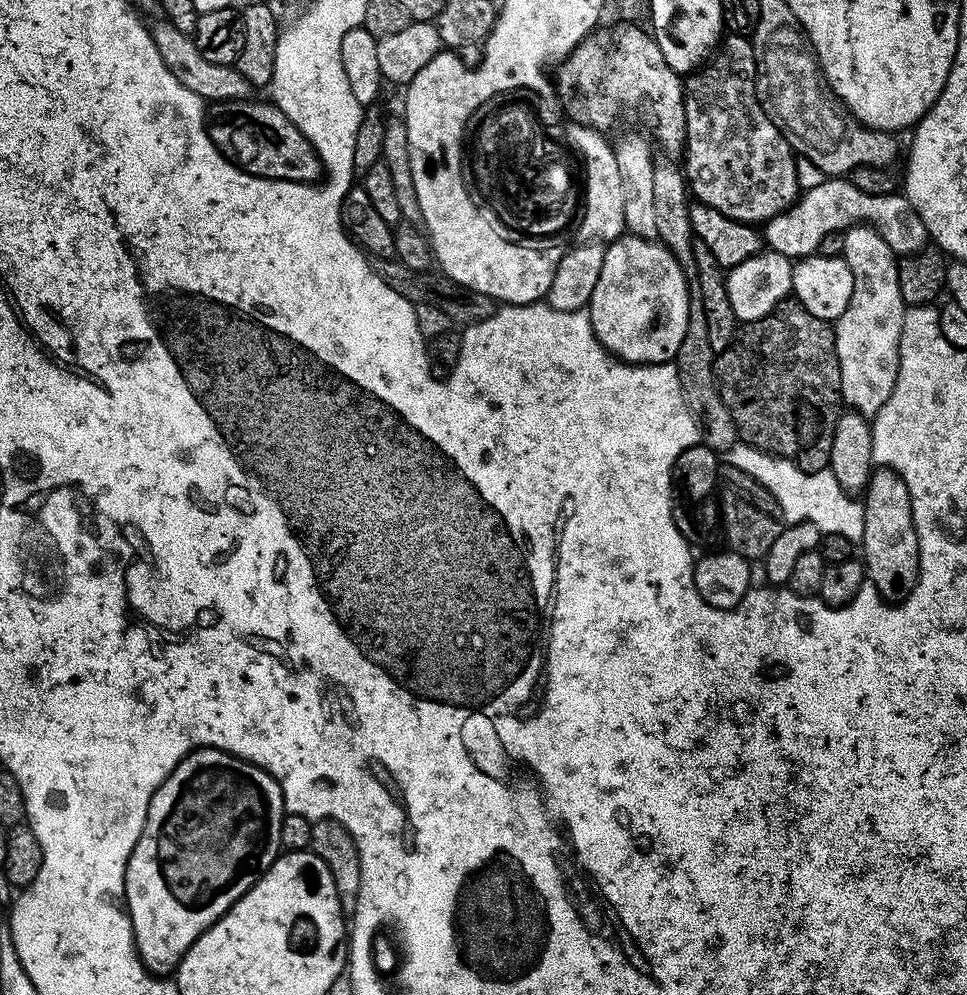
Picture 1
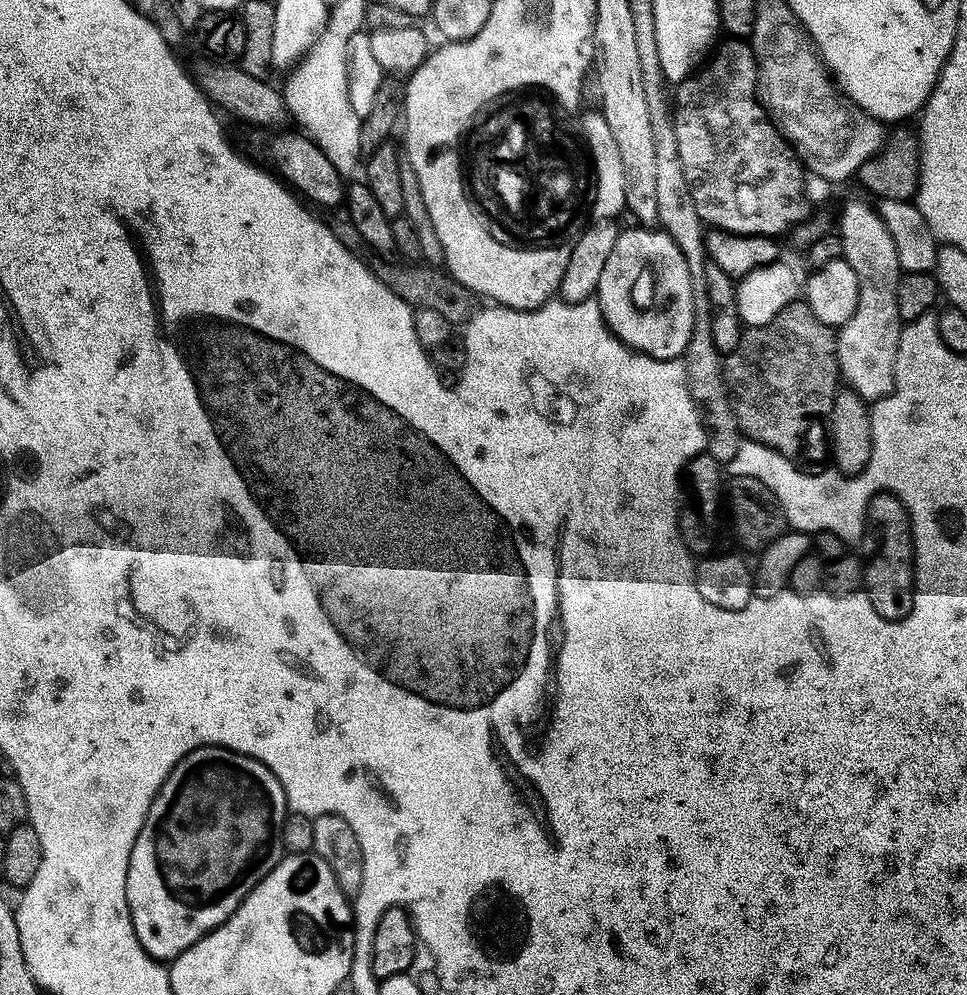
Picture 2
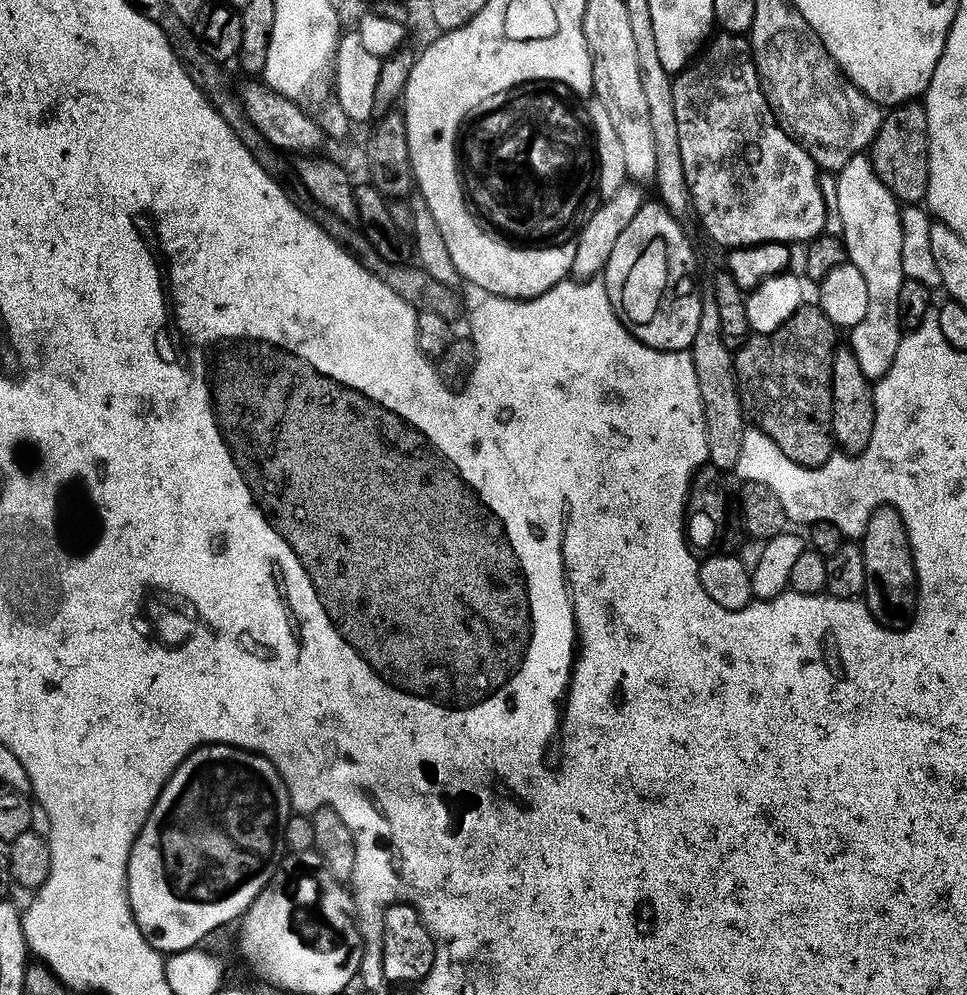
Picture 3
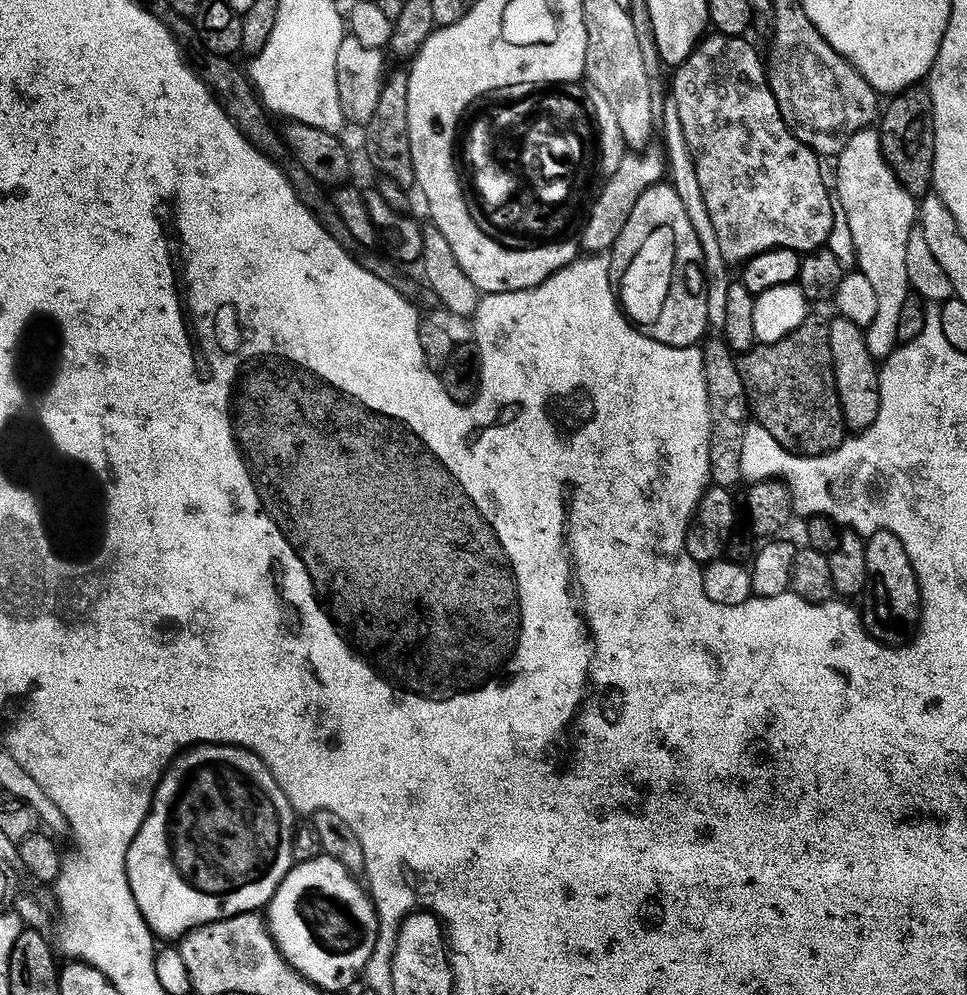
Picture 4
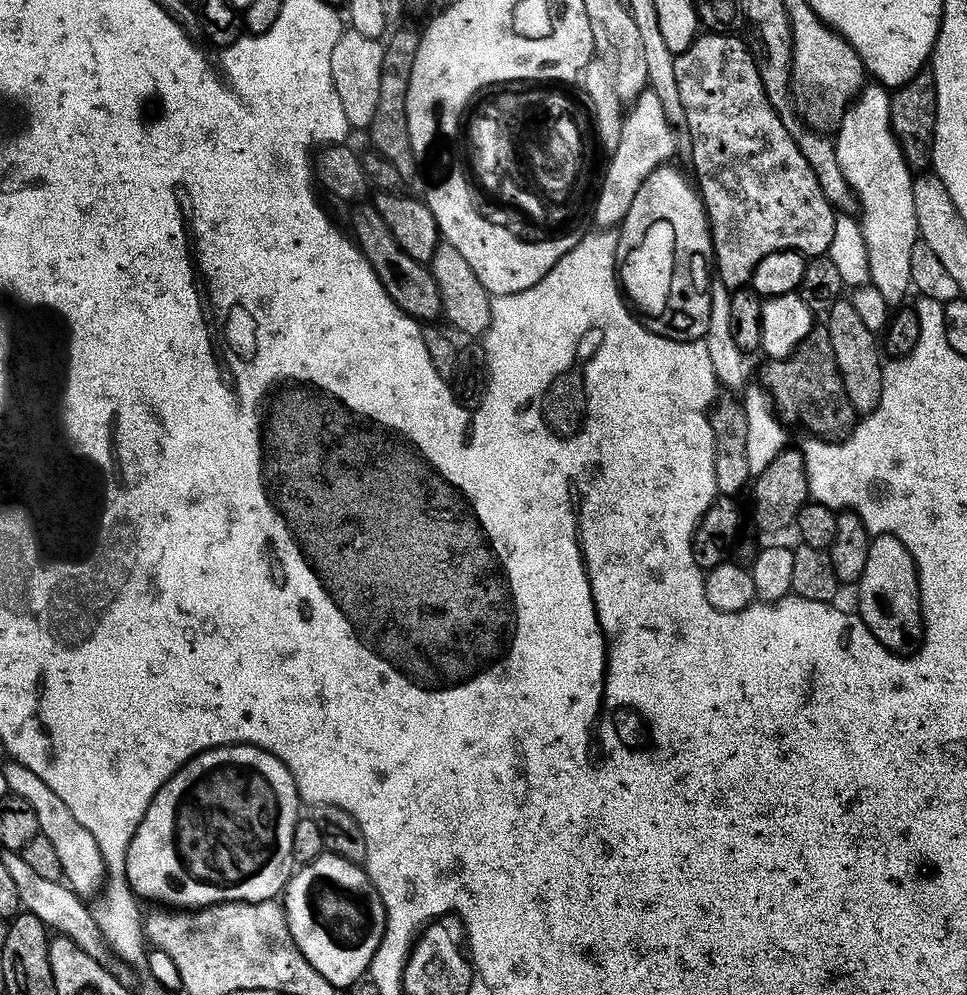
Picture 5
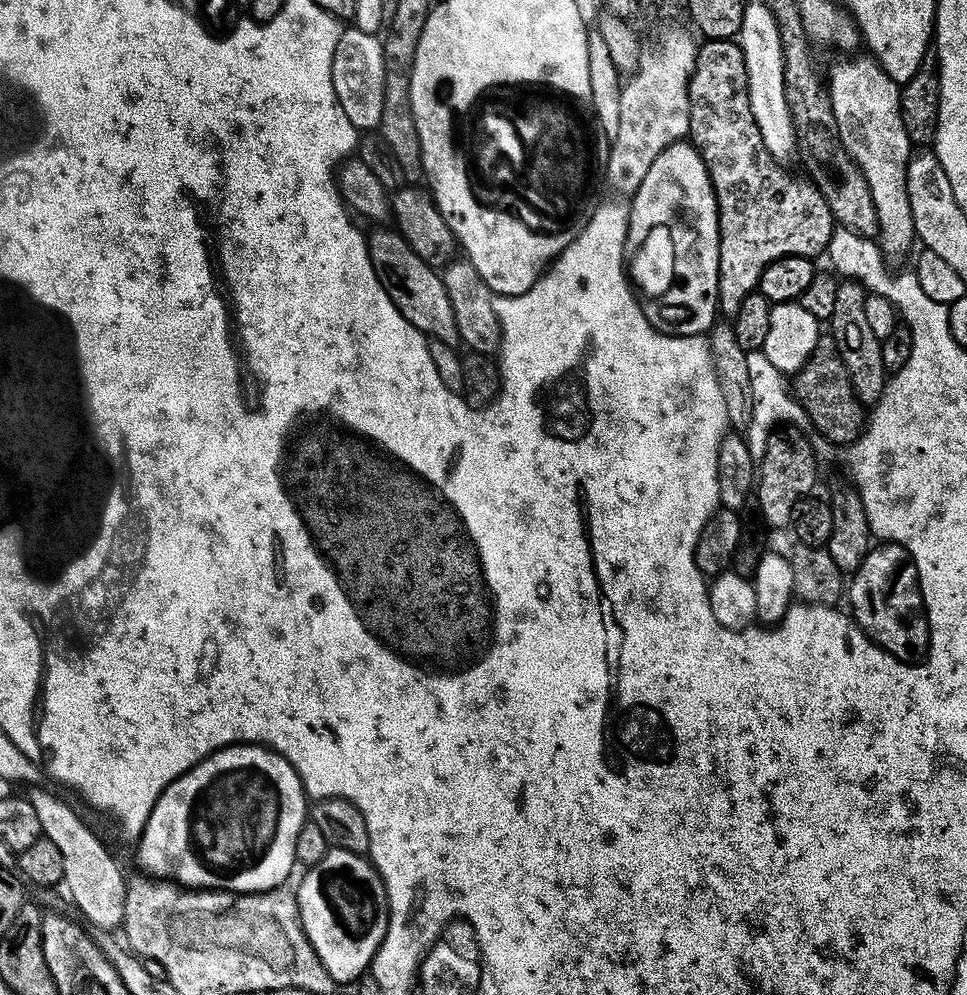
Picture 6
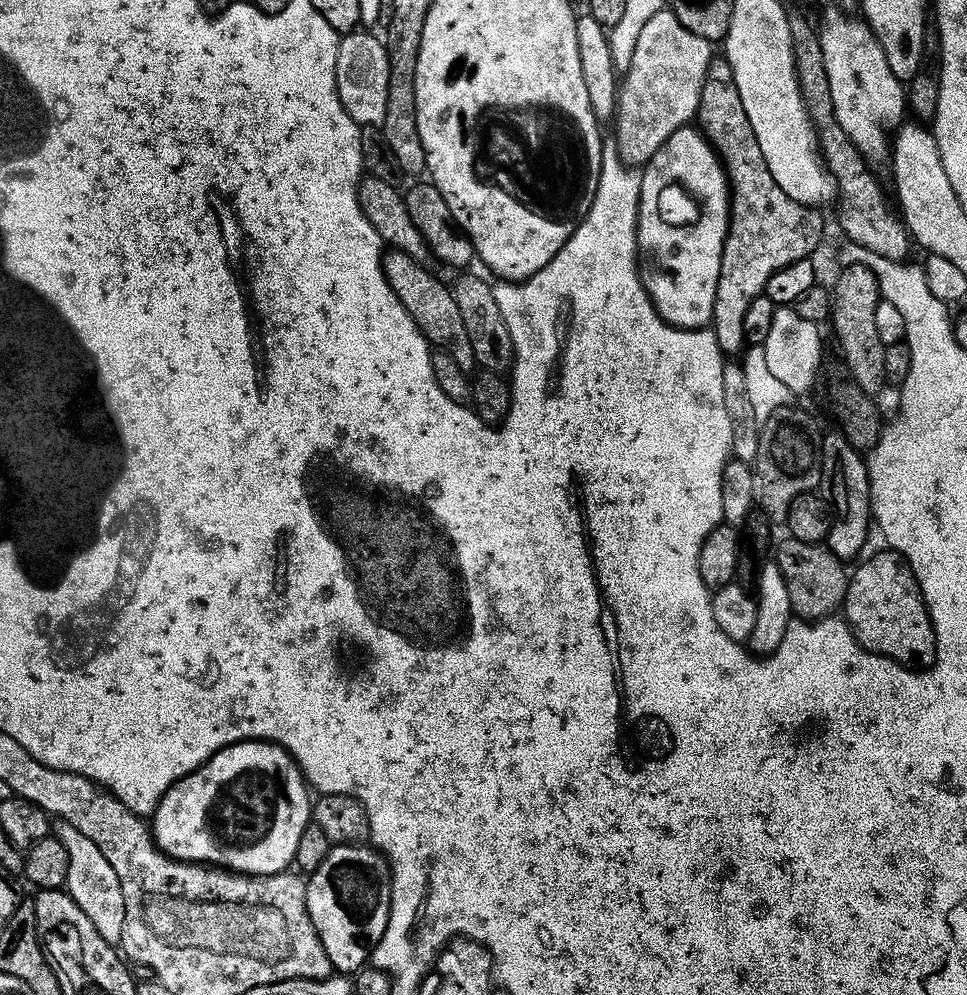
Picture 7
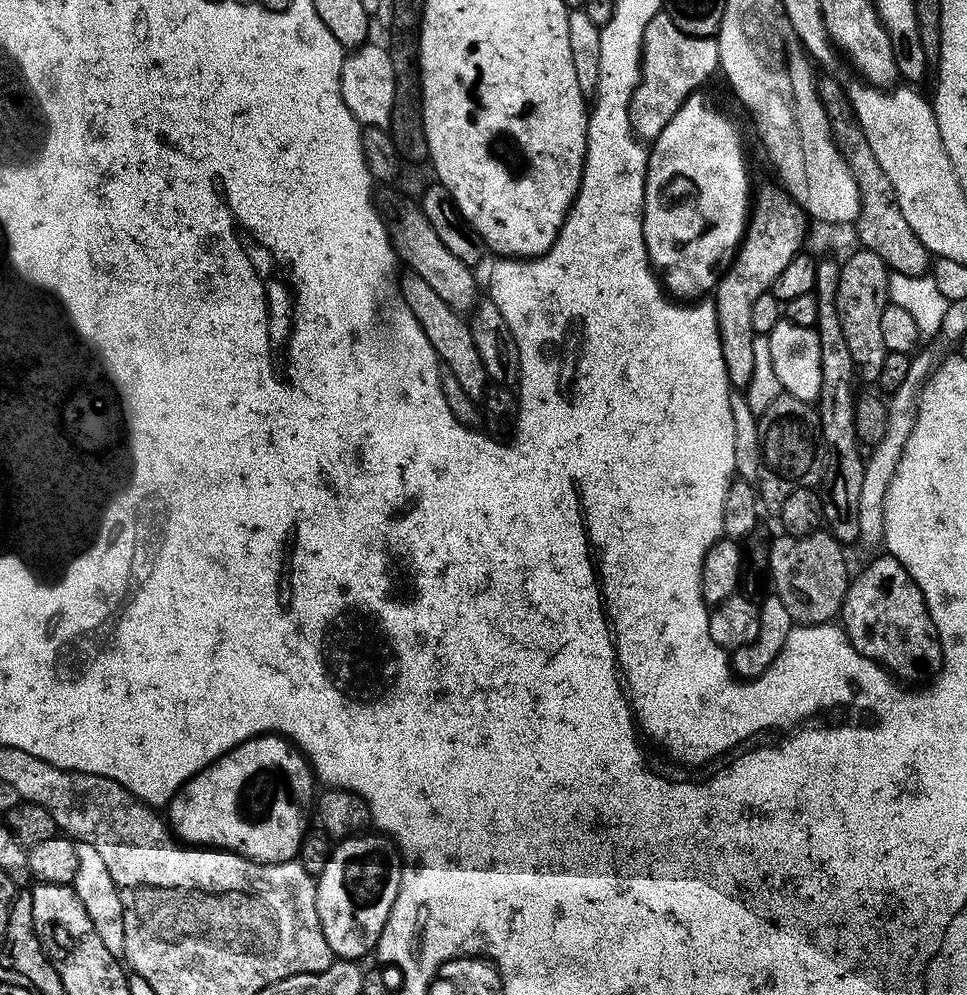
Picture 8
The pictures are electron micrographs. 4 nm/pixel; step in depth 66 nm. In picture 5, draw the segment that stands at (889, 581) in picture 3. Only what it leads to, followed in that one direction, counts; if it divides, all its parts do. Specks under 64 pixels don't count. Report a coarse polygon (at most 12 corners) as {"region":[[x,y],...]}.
{"region":[[873,536],[856,592],[882,646],[924,643],[918,562],[894,536]]}

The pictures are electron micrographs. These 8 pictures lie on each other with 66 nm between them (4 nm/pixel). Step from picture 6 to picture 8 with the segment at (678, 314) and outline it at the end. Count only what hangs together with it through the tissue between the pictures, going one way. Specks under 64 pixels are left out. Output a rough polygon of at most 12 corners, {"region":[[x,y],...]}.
{"region":[[705,91],[651,141],[646,250],[700,298],[752,193],[742,132]]}

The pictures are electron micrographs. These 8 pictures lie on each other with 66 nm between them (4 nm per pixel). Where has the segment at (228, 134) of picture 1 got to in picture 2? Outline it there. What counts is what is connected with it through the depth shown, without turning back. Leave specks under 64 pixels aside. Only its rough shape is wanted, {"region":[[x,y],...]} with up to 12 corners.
{"region":[[265,131],[263,163],[305,201],[341,207],[346,180],[303,131]]}

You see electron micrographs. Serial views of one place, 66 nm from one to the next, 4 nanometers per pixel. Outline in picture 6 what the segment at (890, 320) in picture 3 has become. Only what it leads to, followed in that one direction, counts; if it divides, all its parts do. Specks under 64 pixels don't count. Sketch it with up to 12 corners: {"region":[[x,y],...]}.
{"region":[[870,54],[827,73],[842,146],[870,186],[878,243],[917,243],[901,85]]}

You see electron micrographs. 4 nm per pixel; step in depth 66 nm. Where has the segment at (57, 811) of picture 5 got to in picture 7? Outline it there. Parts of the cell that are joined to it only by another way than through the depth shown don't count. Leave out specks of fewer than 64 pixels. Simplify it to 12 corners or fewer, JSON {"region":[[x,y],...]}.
{"region":[[82,830],[54,835],[70,854],[66,891],[113,946],[126,902],[110,862]]}

